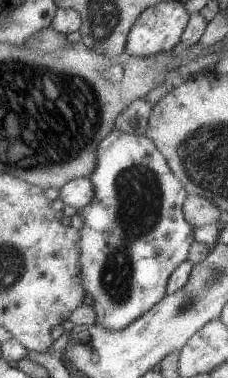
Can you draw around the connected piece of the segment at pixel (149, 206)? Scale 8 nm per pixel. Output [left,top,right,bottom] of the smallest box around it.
[77,127,193,331]

